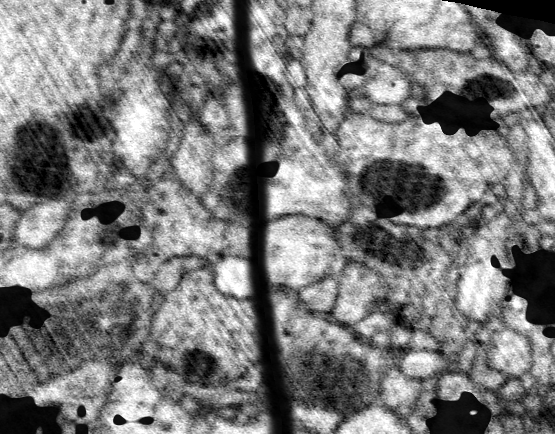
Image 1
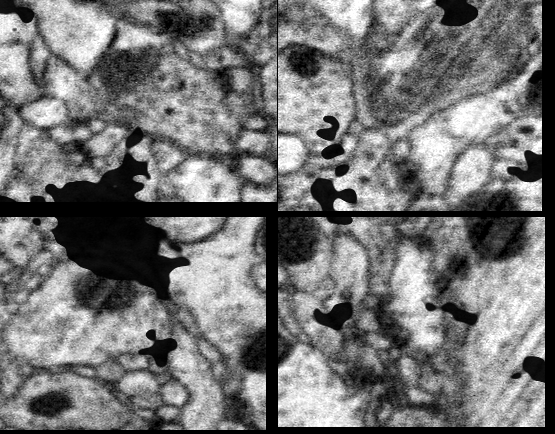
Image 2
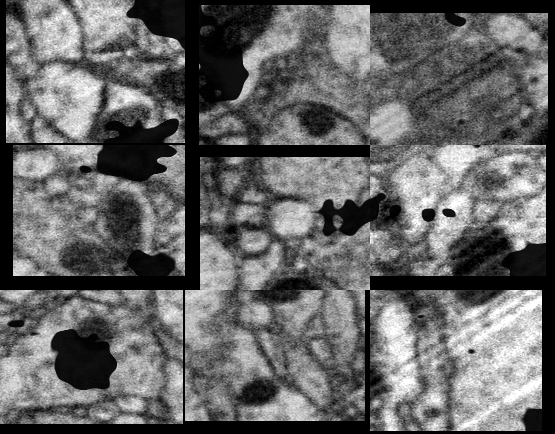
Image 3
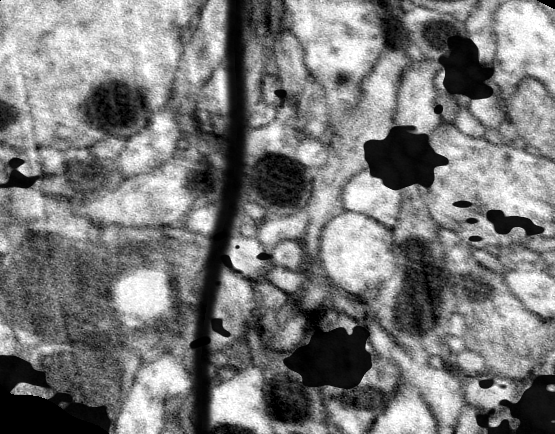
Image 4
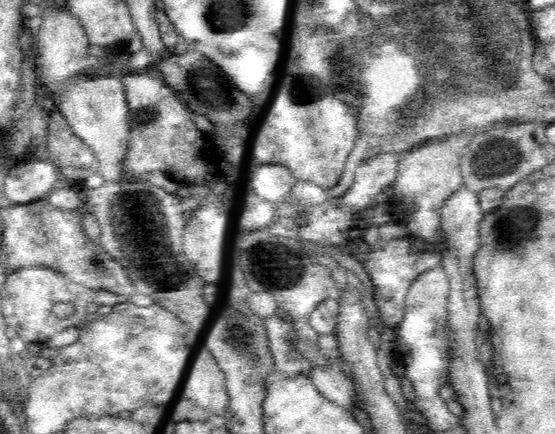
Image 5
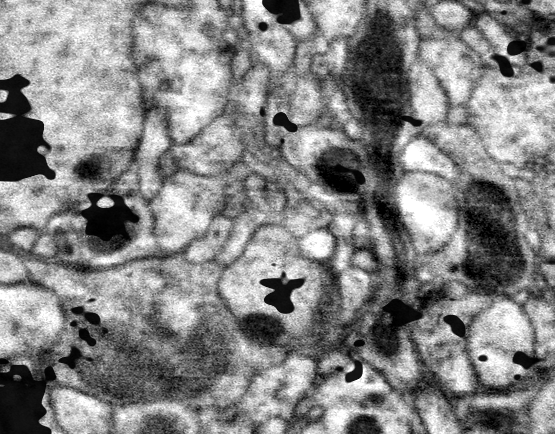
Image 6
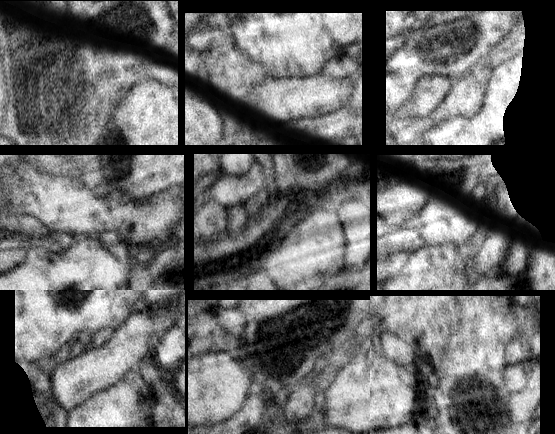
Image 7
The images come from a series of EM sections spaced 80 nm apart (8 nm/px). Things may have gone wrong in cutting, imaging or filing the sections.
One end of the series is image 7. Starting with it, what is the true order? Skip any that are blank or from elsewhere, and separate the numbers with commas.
7, 6, 5, 4, 3, 2, 1

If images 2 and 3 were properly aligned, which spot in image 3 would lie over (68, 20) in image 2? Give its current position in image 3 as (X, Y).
(56, 82)

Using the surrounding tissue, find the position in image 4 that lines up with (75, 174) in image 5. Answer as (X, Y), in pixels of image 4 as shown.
(452, 380)

